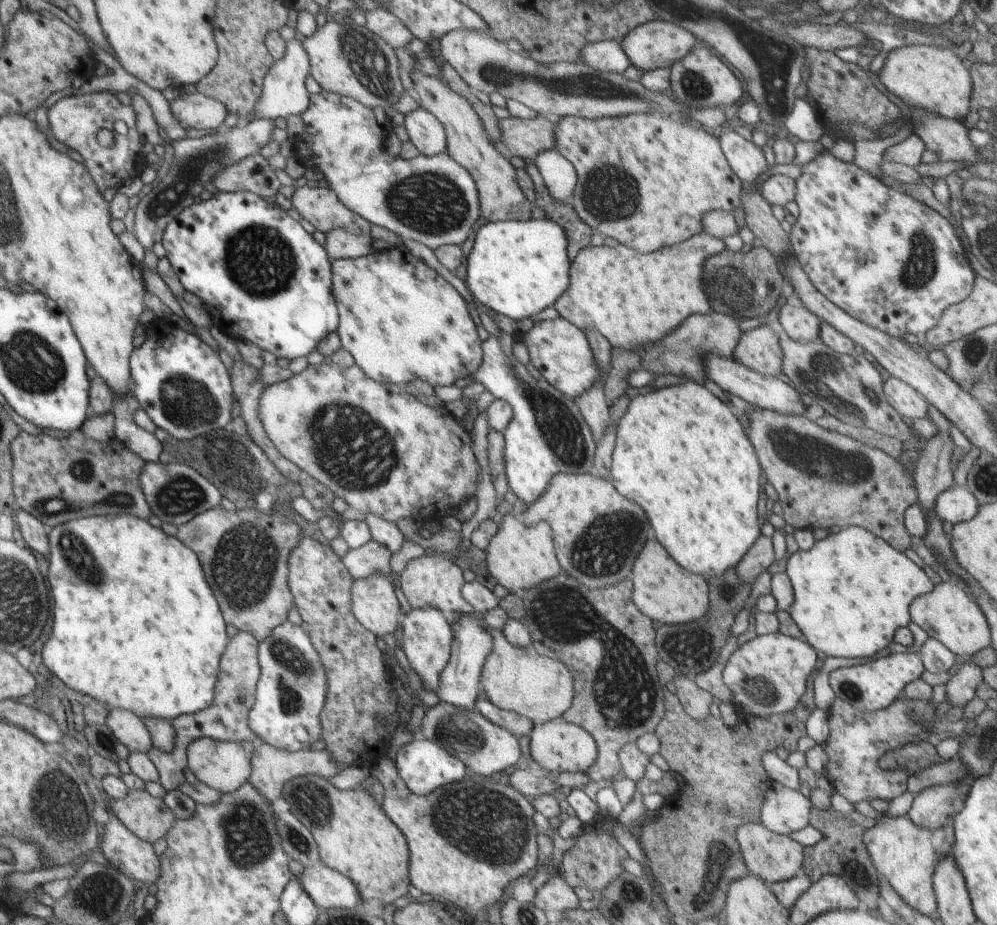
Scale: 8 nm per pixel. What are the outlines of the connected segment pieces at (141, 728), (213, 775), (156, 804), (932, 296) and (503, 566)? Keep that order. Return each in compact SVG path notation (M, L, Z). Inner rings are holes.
M110 708L107 726L128 751L146 753L153 746L142 718L125 709Z
M200 738L187 750L187 766L196 778L220 793L232 793L248 781L251 774L253 744Z
M129 790L126 798L111 798L110 804L118 820L132 834L152 845L175 825L175 814L166 808L167 804L144 790Z
M822 150L809 164L802 167L802 175L795 181L796 196L795 202L800 208L800 217L796 223L792 225L789 240L793 249L793 254L798 260L798 264L802 266L802 270L806 272L808 280L812 282L812 286L826 296L828 302L838 306L840 310L844 310L846 314L864 322L866 326L876 328L890 336L903 338L906 334L914 334L916 337L923 339L928 330L931 330L940 321L940 316L954 304L958 304L968 298L975 286L974 271L970 267L967 251L960 243L954 228L946 218L941 217L938 212L926 206L922 202L918 202L916 198L886 186L877 177L872 176L868 172L861 170L854 163L848 164L838 160L828 150Z
M506 515L498 526L498 534L490 540L487 548L486 562L489 574L509 593L520 595L524 589L534 588L550 578L556 578L562 572L548 522L524 526L519 516Z

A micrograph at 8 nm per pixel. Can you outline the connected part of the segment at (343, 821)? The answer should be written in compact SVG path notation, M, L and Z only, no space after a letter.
M302 776L294 778L284 786L284 798L290 803L292 814L312 832L320 852L320 863L348 876L354 882L362 903L380 900L382 904L395 903L398 898L409 894L409 851L408 844L400 828L381 810L380 804L368 791L337 790L324 777Z

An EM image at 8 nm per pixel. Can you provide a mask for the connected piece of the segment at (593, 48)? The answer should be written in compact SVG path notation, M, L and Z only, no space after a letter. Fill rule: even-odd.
M616 40L582 46L582 60L600 73L623 74L631 66L620 42Z

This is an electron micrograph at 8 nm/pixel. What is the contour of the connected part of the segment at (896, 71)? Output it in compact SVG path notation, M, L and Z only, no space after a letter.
M936 45L904 46L893 49L884 62L878 78L890 94L894 94L910 108L922 108L926 112L944 116L951 120L964 121L970 112L970 98L972 95L972 76L968 70L968 64L960 59L953 50Z

